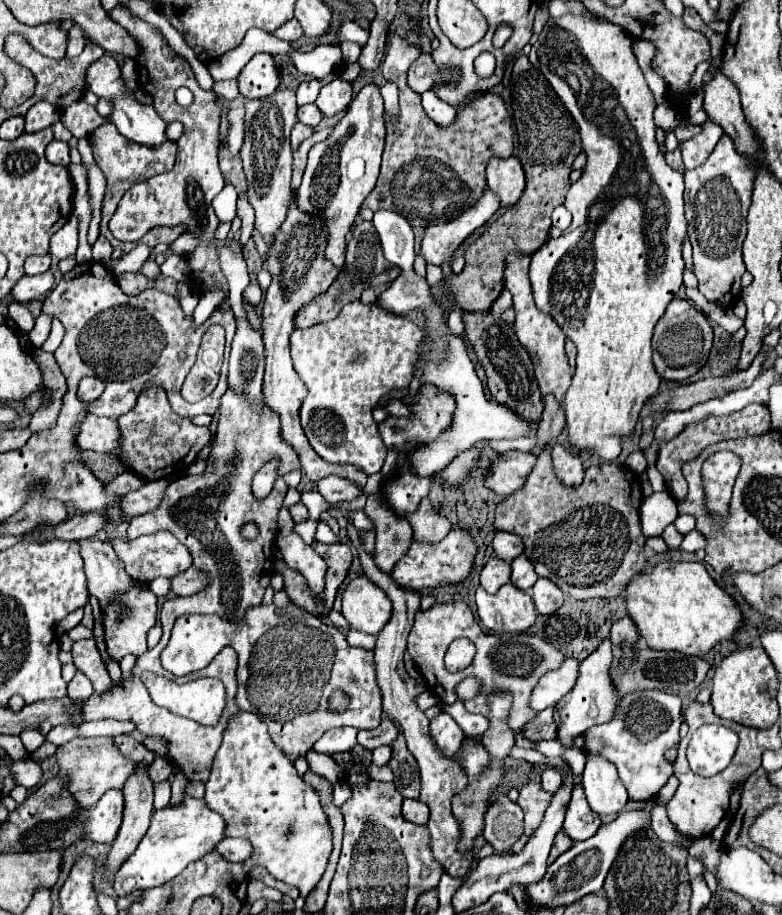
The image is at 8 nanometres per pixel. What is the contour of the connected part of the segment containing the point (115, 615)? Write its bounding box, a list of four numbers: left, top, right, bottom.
[102,584,158,662]

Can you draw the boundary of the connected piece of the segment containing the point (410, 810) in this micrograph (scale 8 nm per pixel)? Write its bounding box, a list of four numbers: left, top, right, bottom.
[402,800,428,824]

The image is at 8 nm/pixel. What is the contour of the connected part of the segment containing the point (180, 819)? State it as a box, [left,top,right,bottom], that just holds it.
[114,796,222,896]

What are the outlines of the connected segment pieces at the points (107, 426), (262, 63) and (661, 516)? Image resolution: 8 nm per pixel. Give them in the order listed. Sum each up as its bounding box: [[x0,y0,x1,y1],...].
[[78,416,120,458],[238,54,282,98],[640,490,678,538]]

